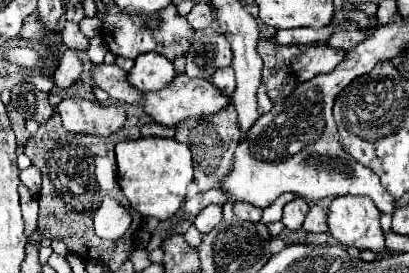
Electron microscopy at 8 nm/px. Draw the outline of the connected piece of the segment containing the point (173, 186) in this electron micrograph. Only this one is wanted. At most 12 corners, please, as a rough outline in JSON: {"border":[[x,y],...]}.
{"border":[[115,145],[117,177],[143,217],[171,219],[193,181],[187,145]]}

